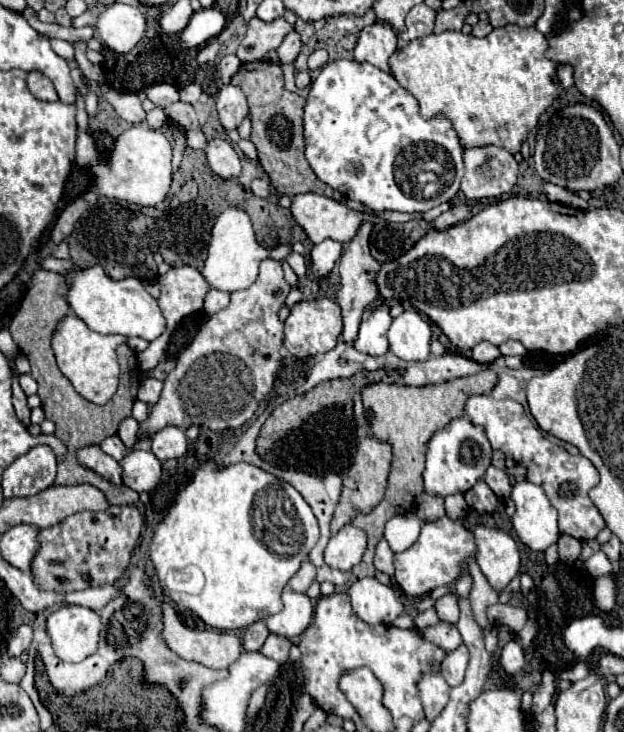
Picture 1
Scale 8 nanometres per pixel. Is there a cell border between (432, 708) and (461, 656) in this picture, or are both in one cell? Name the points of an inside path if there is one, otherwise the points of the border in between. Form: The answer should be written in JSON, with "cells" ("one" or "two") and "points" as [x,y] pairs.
{"cells":"two","points":[[438,666],[441,670],[441,673],[443,674],[443,677],[445,678],[445,681],[452,688]]}

